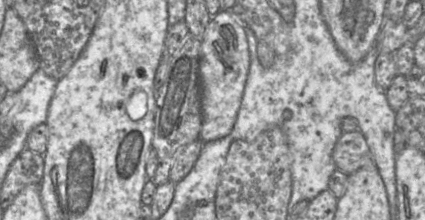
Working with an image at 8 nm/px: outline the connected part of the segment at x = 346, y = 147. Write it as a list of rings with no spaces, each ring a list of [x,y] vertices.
[[[361,131],[342,133],[335,144],[332,156],[336,168],[347,175],[355,173],[368,164],[375,164]]]

